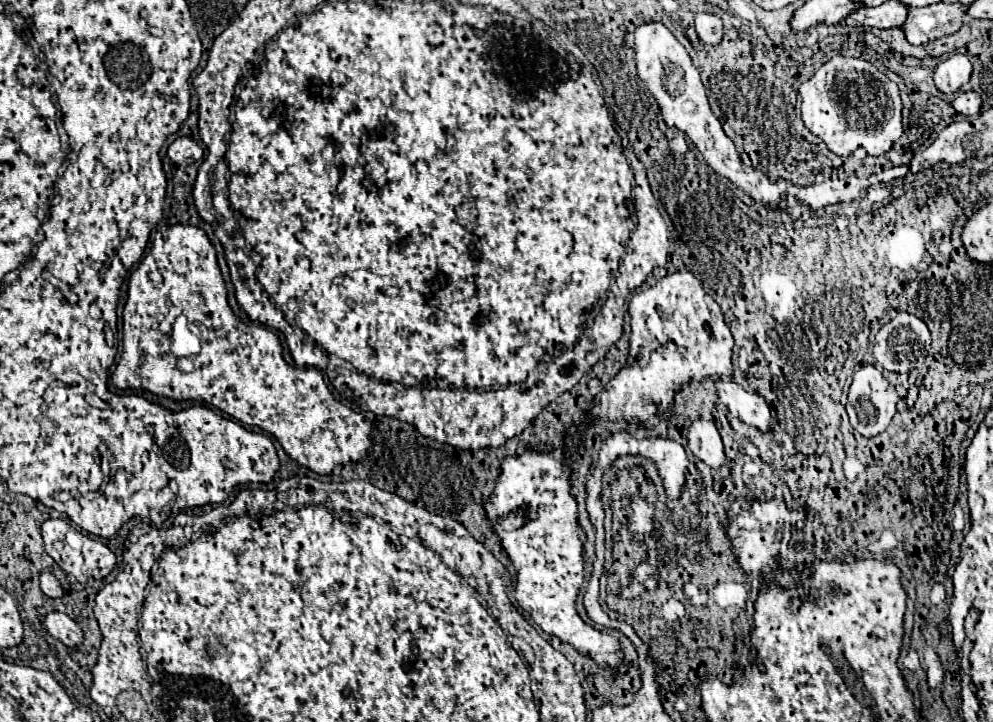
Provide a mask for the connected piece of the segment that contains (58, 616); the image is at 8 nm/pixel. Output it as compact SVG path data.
M50 612L46 616L44 624L46 624L46 630L50 632L50 636L60 640L66 646L78 646L84 640L80 626L70 616L66 616L62 612Z

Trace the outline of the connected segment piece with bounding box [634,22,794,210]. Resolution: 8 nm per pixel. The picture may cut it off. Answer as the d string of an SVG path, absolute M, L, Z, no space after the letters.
M660 22L642 24L636 28L634 34L636 34L636 42L634 42L634 54L636 56L634 56L634 60L636 60L638 76L646 84L650 94L656 98L666 126L678 128L680 132L684 132L716 174L728 178L734 186L744 190L752 200L762 202L766 208L780 210L782 196L788 196L788 190L794 186L790 186L786 180L772 184L766 174L762 174L750 166L744 166L740 162L740 156L738 156L732 140L728 140L728 136L722 130L720 120L710 110L708 96L706 96L704 84L700 80L700 72L692 64L684 46Z

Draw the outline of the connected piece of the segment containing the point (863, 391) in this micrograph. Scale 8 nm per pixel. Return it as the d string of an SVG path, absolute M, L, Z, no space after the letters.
M862 366L854 372L848 400L860 418L856 430L864 438L872 438L888 428L892 416L896 414L898 394L878 368Z

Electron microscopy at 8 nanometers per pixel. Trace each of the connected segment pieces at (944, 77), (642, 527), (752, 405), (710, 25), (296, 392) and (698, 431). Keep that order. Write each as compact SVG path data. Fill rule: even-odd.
M954 54L948 60L940 62L934 70L936 88L944 94L958 92L964 84L968 84L972 76L972 62L964 54Z
M640 496L632 500L632 516L630 516L630 530L636 534L654 534L654 508Z
M720 378L716 382L720 400L728 406L728 410L738 416L744 424L770 434L772 432L772 416L764 398L756 392L748 392L744 386L736 384L732 378Z
M698 14L696 16L696 32L698 32L700 42L716 46L722 40L722 20L714 14Z
M176 224L156 232L150 252L144 256L144 262L140 262L138 270L130 278L122 320L124 352L112 374L112 382L116 388L148 390L156 396L164 396L170 400L198 400L216 406L238 422L258 426L264 432L272 434L292 460L318 474L330 474L334 466L348 464L350 460L362 460L368 454L372 446L372 422L366 420L362 414L354 412L352 408L340 404L328 390L320 370L296 368L286 364L282 358L282 344L272 330L262 326L248 328L232 314L226 300L224 278L216 262L216 250L206 238L204 230L194 228L190 224ZM181 314L188 318L192 334L200 338L202 352L194 356L194 359L183 357L183 367L176 367L176 364L172 364L172 354L168 350L172 342L174 321Z
M696 420L690 426L690 434L688 434L688 448L692 450L692 454L696 458L700 458L704 464L708 464L710 468L718 470L724 462L724 446L722 446L722 438L714 426L714 422L708 420Z

